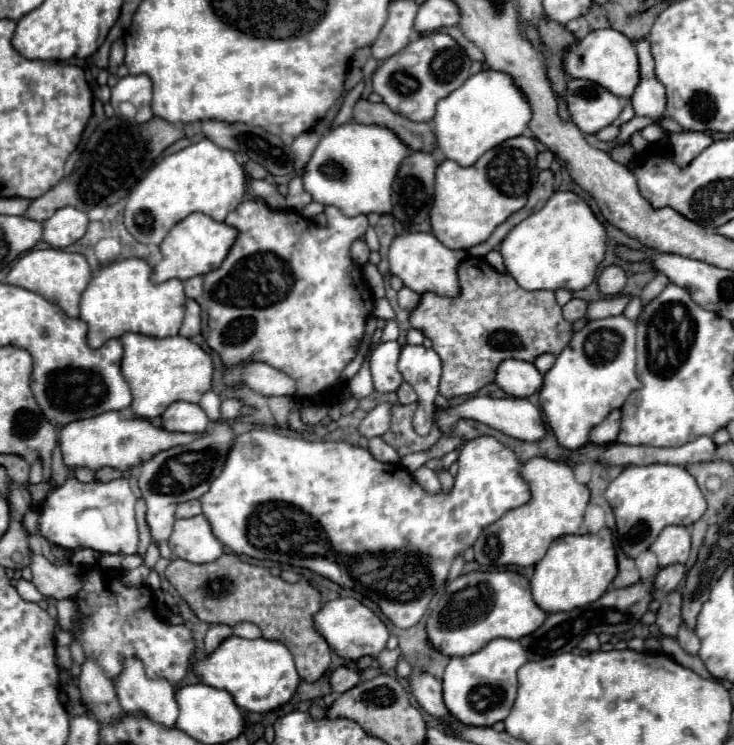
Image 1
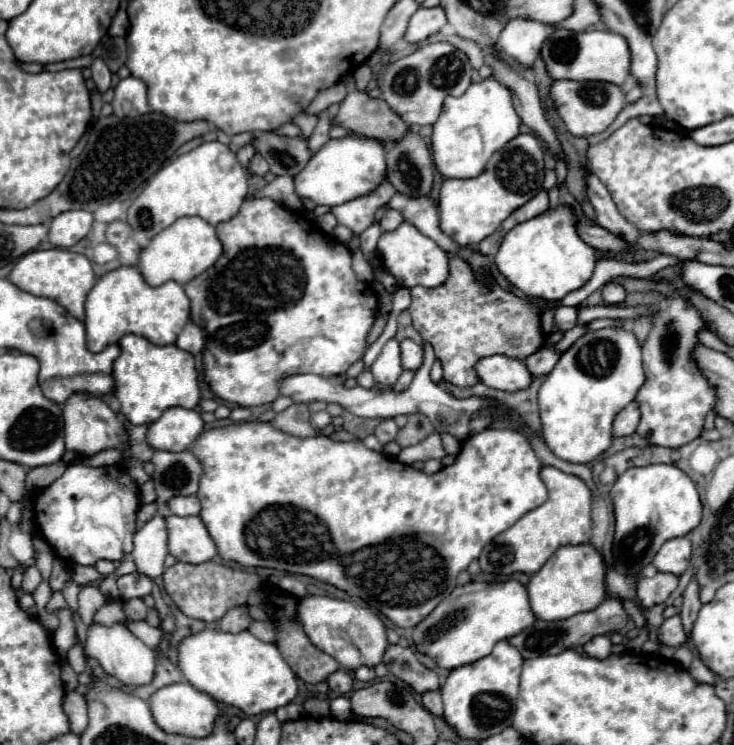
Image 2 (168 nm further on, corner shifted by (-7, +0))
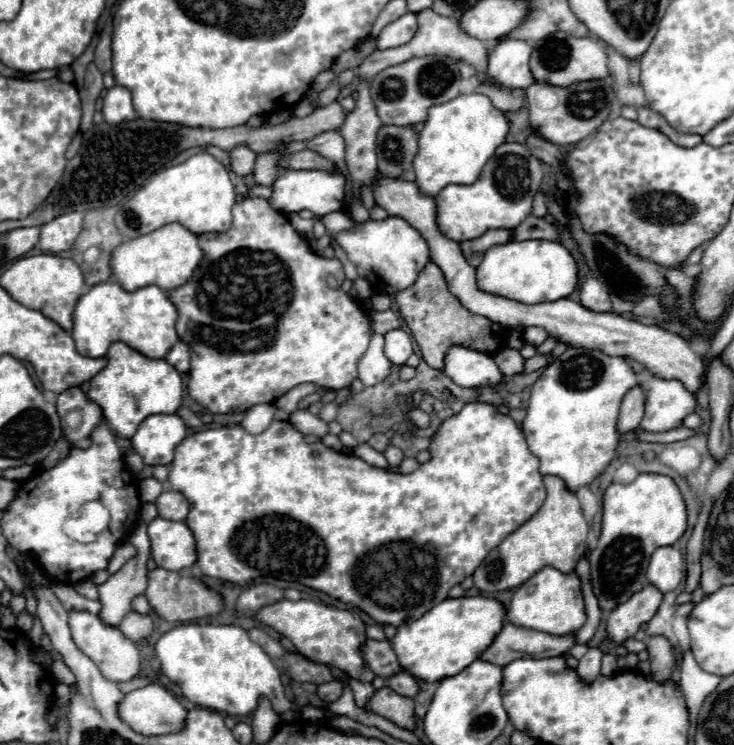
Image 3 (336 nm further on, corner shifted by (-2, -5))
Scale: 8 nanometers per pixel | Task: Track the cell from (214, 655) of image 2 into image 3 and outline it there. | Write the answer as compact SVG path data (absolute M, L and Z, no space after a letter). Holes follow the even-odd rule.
M178 625L156 641L154 655L160 661L160 673L180 685L184 697L198 707L208 707L226 715L248 715L264 695L280 715L294 709L294 703L284 695L278 667L262 647L248 637L248 631L238 625Z

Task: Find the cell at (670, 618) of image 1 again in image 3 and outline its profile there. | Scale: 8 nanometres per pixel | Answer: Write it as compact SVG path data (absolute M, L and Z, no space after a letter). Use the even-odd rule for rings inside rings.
M650 637L648 641L648 653L650 653L650 677L658 683L672 681L672 667L674 667L674 655L668 639L664 637Z

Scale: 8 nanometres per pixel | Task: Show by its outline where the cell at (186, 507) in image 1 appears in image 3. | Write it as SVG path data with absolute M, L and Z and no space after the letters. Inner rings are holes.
M164 491L158 499L156 499L156 509L158 515L162 519L170 519L170 521L184 521L188 515L188 501L184 499L182 493L178 491Z

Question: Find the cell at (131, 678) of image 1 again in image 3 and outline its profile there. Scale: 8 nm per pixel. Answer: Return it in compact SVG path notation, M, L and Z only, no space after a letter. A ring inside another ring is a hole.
M70 611L68 617L70 617L70 631L72 631L74 643L80 647L80 651L84 655L88 655L98 665L98 669L102 671L102 675L106 679L120 683L120 681L130 681L132 677L138 675L138 671L140 671L138 647L136 647L136 643L126 639L120 629L104 625L96 615L92 615L88 611Z

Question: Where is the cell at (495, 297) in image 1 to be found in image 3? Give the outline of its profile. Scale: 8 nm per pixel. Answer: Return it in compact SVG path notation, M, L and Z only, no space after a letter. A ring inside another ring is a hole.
M428 263L424 267L424 271L420 271L416 283L404 291L398 291L394 295L394 299L396 299L400 315L404 317L406 325L410 327L410 331L422 351L424 361L434 369L444 367L442 359L450 345L466 345L470 349L490 353L490 355L504 347L506 331L500 325L492 323L490 319L474 315L466 307L462 307L462 303L448 291L444 275L434 263Z

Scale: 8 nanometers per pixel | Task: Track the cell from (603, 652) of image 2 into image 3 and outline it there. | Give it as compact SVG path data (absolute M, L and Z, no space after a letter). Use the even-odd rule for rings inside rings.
M590 647L588 653L578 661L576 673L584 683L592 683L600 675L600 661L602 661L602 651L596 647Z

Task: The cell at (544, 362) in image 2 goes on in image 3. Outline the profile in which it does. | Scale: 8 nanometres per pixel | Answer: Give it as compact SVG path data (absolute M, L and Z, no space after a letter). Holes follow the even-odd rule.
M502 349L494 355L494 361L498 365L498 369L504 375L518 375L524 369L524 359L520 357L520 353L516 349Z

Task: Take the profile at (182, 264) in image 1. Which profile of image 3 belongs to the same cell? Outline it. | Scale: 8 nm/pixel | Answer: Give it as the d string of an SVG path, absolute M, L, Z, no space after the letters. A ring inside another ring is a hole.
M180 223L164 225L148 235L120 243L110 255L110 271L124 291L136 291L148 285L158 285L162 291L172 291L184 285L202 259L198 237Z

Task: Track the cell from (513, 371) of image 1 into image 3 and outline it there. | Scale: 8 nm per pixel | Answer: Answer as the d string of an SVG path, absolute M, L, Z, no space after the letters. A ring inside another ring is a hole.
M452 345L446 351L444 375L448 375L460 387L486 387L496 385L502 379L492 355L472 351L464 345Z

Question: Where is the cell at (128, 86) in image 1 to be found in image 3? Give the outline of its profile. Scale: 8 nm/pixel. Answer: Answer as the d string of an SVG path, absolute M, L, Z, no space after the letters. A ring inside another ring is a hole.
M120 85L108 89L102 105L102 115L106 123L122 123L124 119L136 119L130 91Z

